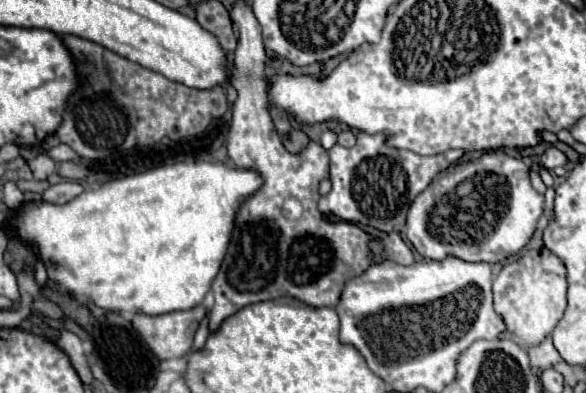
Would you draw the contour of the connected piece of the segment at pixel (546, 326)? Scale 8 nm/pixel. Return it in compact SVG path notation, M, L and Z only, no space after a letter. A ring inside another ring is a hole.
M529 250L519 260L507 264L493 280L495 310L503 316L507 330L523 340L525 346L539 344L553 332L567 306L567 268L551 250Z

